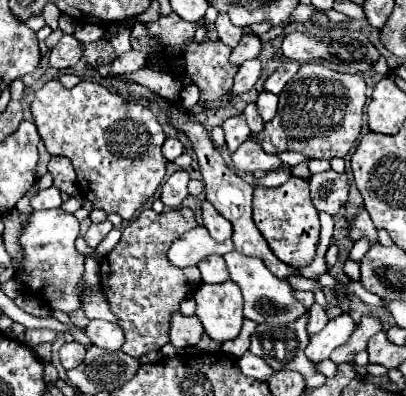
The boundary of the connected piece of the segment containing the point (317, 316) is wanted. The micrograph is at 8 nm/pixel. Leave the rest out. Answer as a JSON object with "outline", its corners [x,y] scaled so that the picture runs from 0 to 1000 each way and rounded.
{"outline":[[[773,765],[764,775],[764,795],[759,795],[759,846],[773,846],[788,831],[798,831],[803,816],[808,816],[808,795],[803,795],[798,775],[783,770],[783,765]]]}

